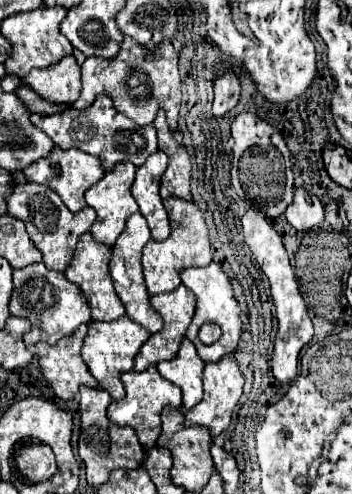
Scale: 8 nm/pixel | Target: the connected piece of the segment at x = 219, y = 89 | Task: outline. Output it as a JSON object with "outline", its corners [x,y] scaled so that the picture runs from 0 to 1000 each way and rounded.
{"outline":[[[639,150],[611,162],[611,202],[605,202],[605,235],[634,239],[656,227],[679,206],[679,162],[668,150]]]}

